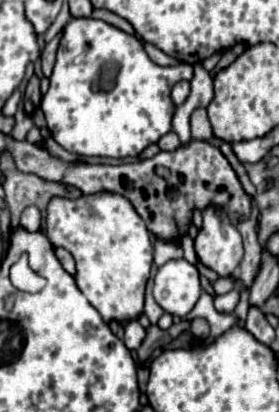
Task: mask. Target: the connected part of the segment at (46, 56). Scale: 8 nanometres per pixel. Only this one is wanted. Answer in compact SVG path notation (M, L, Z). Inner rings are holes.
M61 30L51 42L47 42L47 46L45 46L43 54L41 54L41 68L43 68L43 74L45 74L45 76L49 76L51 70L53 70L53 64L55 64L55 52L57 52L57 46L59 46L61 36L63 36L63 30Z

